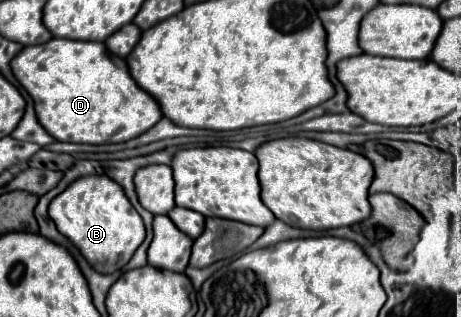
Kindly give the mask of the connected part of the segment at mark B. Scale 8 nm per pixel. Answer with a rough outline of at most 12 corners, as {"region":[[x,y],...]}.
{"region":[[70,183],[48,213],[100,273],[146,235],[122,187]]}

